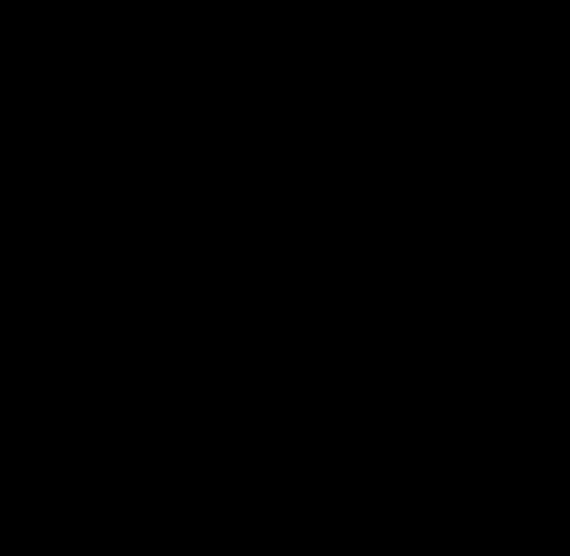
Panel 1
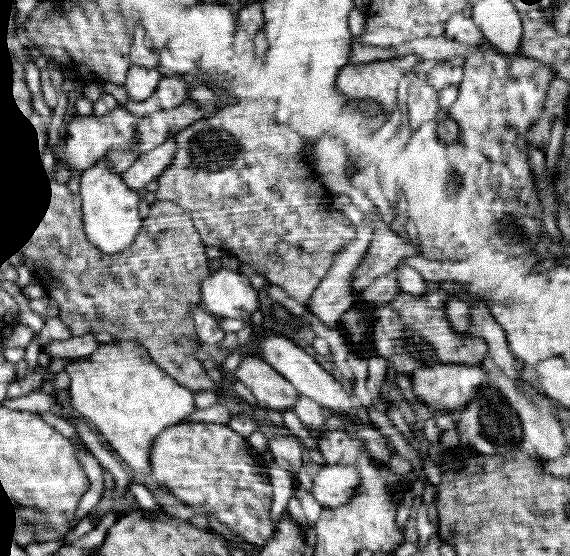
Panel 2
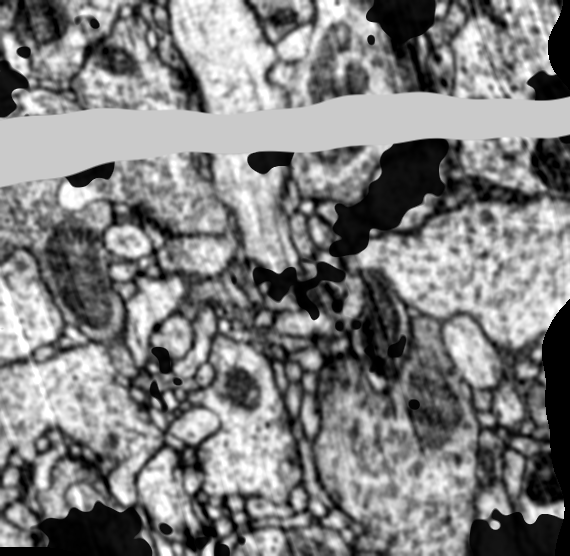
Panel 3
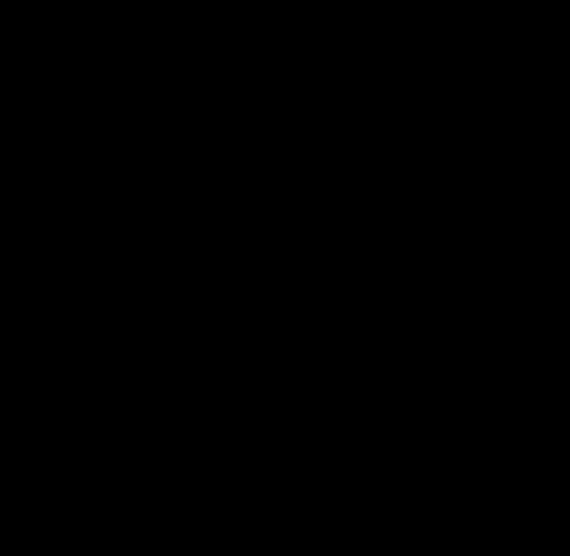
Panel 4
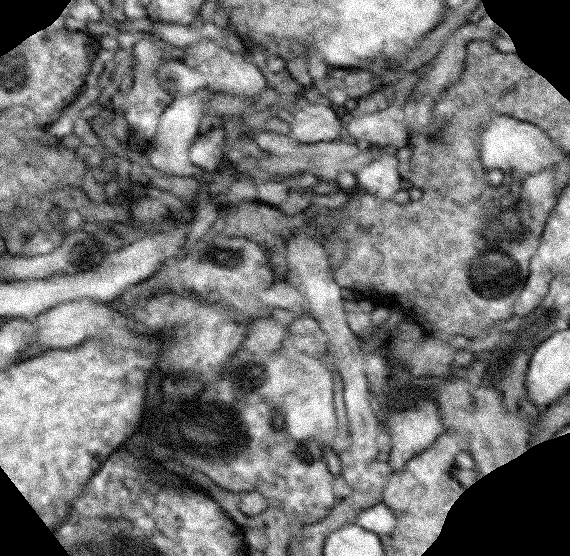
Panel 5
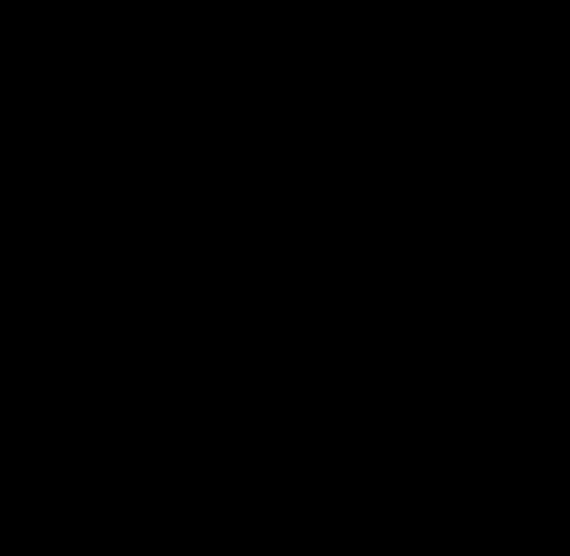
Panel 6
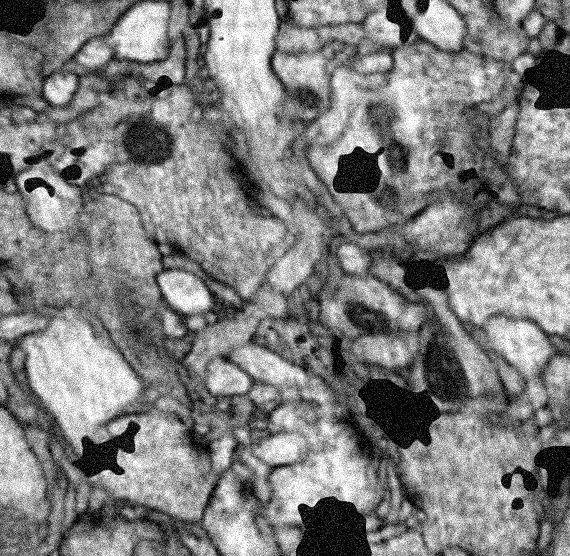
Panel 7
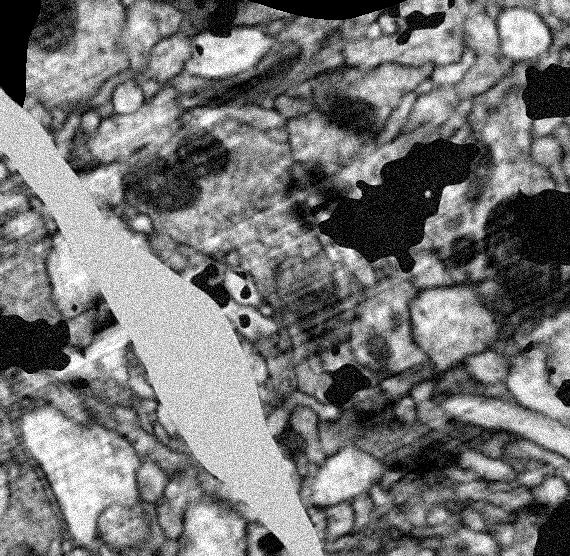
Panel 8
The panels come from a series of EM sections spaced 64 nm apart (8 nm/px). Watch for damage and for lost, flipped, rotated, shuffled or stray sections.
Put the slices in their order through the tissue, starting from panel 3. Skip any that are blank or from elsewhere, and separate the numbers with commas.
3, 7, 2, 5, 8

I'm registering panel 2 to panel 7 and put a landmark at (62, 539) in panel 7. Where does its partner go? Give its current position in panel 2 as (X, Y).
(105, 534)

